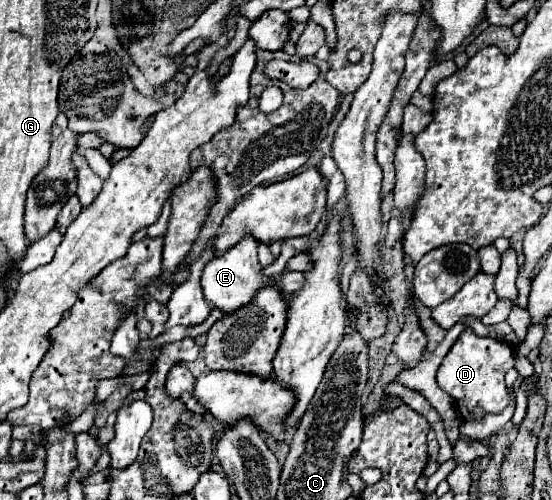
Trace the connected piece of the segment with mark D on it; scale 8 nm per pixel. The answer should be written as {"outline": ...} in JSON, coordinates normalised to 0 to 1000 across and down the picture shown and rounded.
{"outline":[[[842,658],[806,710],[792,742],[792,766],[821,794],[835,838],[864,842],[882,826],[908,826],[918,814],[922,794],[915,778],[915,746],[929,730],[933,694],[926,686],[893,674],[868,674],[857,658]]]}

